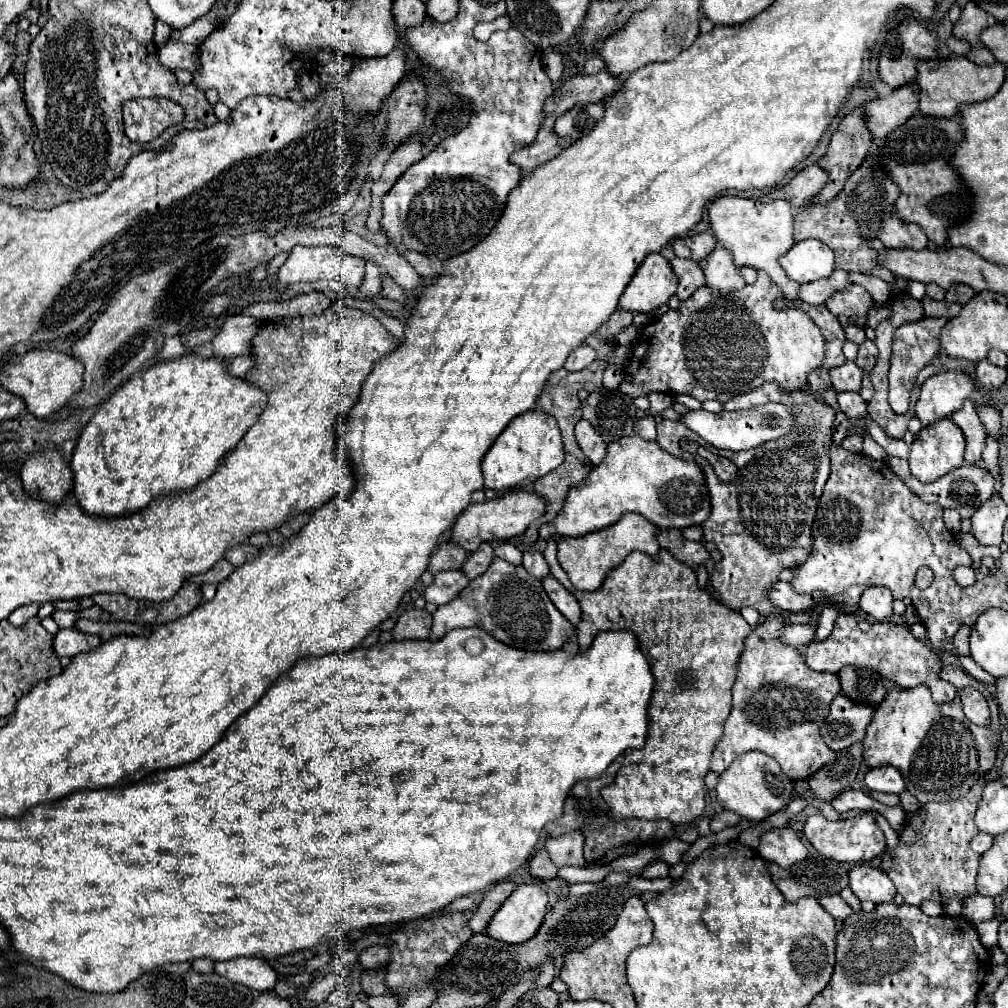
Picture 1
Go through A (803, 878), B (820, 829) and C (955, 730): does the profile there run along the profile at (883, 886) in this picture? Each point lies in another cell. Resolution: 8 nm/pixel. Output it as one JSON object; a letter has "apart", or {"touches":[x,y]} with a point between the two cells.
{"A":{"touches":[848,876]},"B":{"touches":[860,863]},"C":"apart"}

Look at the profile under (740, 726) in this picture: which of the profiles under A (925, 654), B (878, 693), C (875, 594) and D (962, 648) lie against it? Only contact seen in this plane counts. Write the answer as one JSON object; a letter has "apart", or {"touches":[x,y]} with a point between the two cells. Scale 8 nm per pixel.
{"A":{"touches":[818,670]},"B":{"touches":[839,682]},"C":"apart","D":"apart"}

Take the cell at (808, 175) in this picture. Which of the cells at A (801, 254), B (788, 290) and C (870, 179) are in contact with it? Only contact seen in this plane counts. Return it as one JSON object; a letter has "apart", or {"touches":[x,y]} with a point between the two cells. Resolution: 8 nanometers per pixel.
{"A":"apart","B":{"touches":[786,200]},"C":{"touches":[803,205]}}

